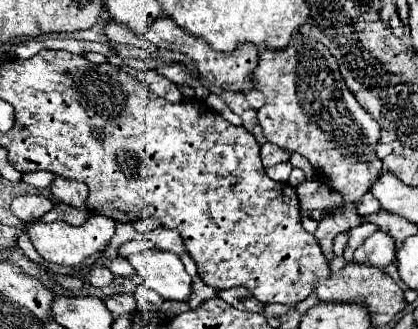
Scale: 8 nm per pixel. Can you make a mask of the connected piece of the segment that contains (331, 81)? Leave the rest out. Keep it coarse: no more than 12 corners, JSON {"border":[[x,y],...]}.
{"border":[[295,33],[261,49],[267,141],[307,157],[343,205],[315,231],[361,225],[383,163],[379,123],[329,49]]}

